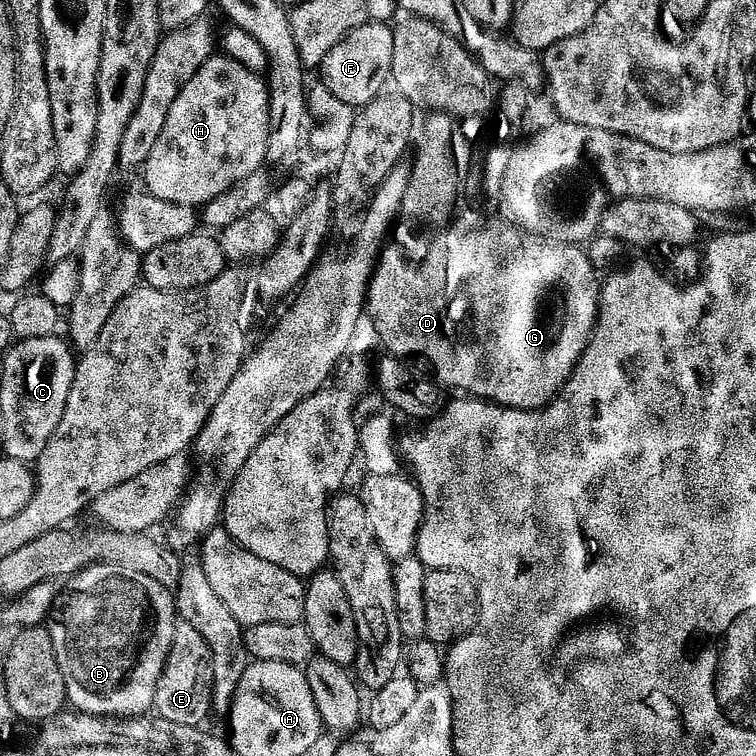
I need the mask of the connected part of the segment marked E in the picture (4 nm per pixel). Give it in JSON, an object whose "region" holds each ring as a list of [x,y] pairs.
{"region":[[[183,622],[177,626],[176,633],[170,636],[164,670],[154,694],[154,712],[168,722],[200,728],[212,709],[212,652],[195,625]]]}

